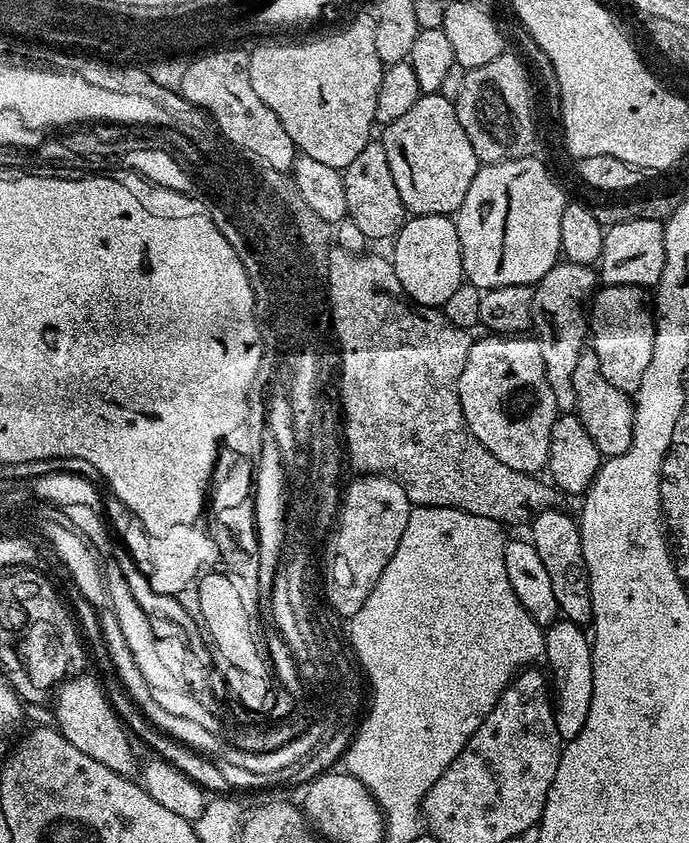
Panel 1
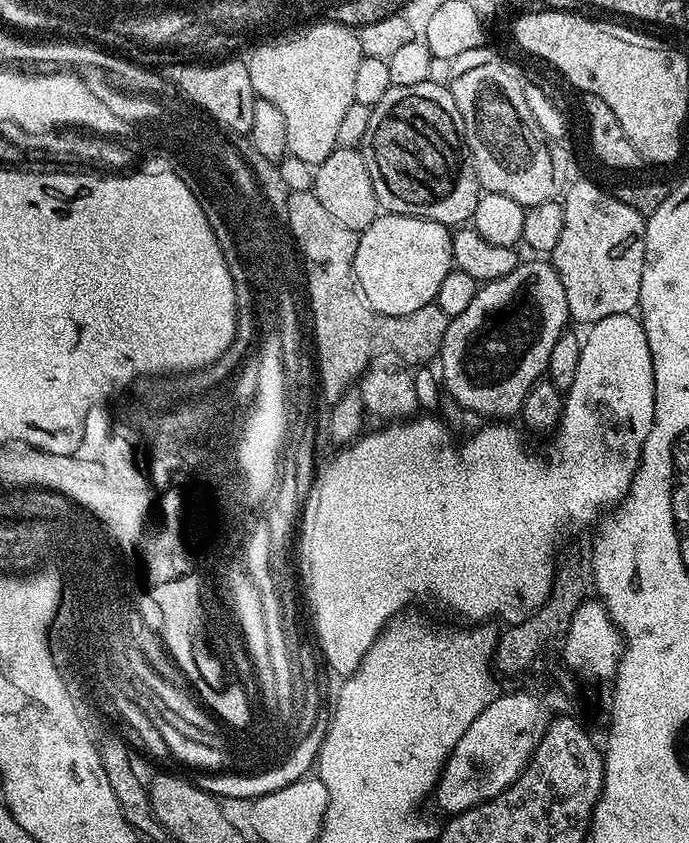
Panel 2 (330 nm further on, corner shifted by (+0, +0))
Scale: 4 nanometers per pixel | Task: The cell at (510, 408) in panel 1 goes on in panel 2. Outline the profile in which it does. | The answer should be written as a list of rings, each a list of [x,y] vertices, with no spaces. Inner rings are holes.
[[[525,259],[514,270],[510,270],[510,274],[506,274],[506,278],[498,278],[497,280],[481,283],[474,294],[474,302],[470,302],[470,306],[466,306],[466,310],[462,310],[462,314],[458,314],[449,319],[448,325],[446,326],[446,334],[440,343],[440,351],[438,353],[440,372],[438,371],[438,376],[442,381],[443,391],[447,395],[449,392],[466,411],[477,412],[480,416],[488,416],[484,418],[512,418],[508,416],[514,415],[515,417],[521,411],[523,404],[526,402],[527,395],[530,394],[531,388],[540,380],[545,379],[554,344],[558,342],[560,336],[563,335],[570,324],[566,290],[562,288],[562,278],[558,278],[554,266],[547,259],[532,259],[536,260]]]

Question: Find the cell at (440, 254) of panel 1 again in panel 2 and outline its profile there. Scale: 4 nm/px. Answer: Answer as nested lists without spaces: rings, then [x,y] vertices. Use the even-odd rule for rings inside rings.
[[[381,214],[369,228],[365,228],[359,233],[360,241],[358,242],[358,250],[354,254],[354,270],[356,277],[360,283],[360,289],[364,291],[364,297],[370,302],[370,306],[374,310],[378,310],[382,314],[390,314],[391,316],[401,316],[402,314],[414,314],[414,310],[422,310],[422,306],[433,303],[438,294],[438,286],[442,286],[442,278],[446,278],[446,274],[452,271],[454,265],[452,262],[452,232],[447,227],[433,220],[423,220],[417,216],[394,216],[391,214]]]

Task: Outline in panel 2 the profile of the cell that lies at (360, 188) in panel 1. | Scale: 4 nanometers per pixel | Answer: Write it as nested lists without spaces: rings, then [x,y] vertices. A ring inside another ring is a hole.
[[[337,146],[322,163],[315,165],[314,173],[311,192],[337,222],[346,226],[346,230],[354,230],[359,234],[381,215],[382,209],[374,194],[374,181],[370,178],[370,170],[360,148]]]

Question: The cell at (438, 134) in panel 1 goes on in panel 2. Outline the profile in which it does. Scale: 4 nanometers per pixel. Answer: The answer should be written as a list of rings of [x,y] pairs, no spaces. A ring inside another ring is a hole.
[[[428,80],[418,82],[418,86],[394,86],[377,104],[371,105],[371,110],[370,126],[366,126],[366,138],[362,145],[362,151],[366,158],[366,166],[370,170],[370,178],[374,181],[374,194],[378,198],[381,209],[385,213],[394,216],[417,216],[423,220],[433,220],[445,226],[460,226],[471,221],[473,214],[476,212],[476,204],[482,195],[482,189],[472,165],[472,156],[464,142],[462,114],[458,114],[458,106],[452,97],[451,87],[432,84]]]

